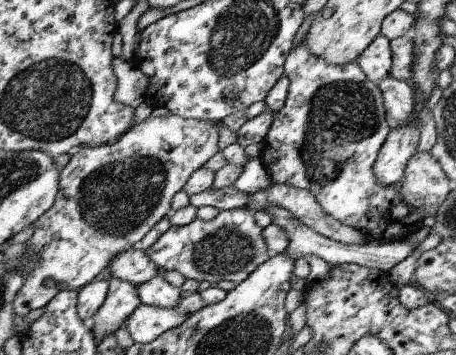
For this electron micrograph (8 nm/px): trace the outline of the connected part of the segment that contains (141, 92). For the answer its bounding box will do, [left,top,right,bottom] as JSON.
[111,57,148,108]

